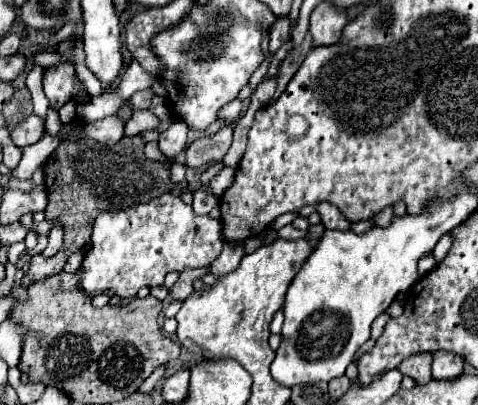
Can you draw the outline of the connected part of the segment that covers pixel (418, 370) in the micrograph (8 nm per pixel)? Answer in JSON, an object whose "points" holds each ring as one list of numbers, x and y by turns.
{"points":[[416,354,408,360,404,360,398,370,404,376,410,376,416,384,428,384,432,380,430,364,432,364,432,354]]}

